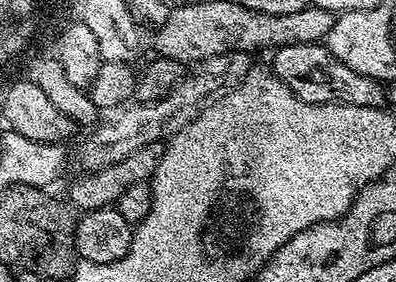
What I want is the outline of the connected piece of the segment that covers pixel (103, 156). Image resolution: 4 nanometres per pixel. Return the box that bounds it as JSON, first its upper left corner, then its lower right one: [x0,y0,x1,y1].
[77,53,251,171]

